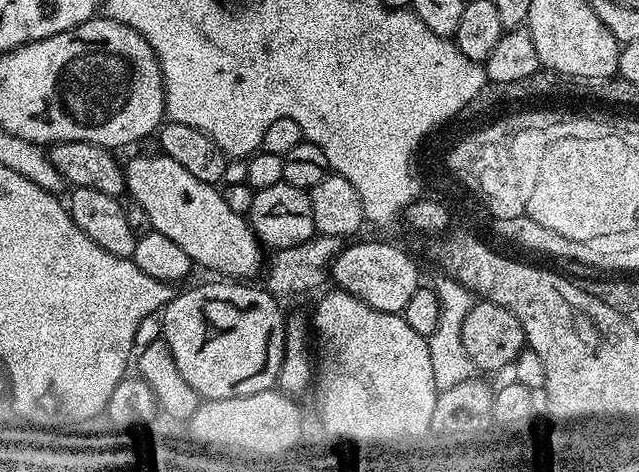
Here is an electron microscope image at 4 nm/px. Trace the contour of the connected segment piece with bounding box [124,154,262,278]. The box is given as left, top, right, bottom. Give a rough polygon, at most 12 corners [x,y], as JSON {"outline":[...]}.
{"outline":[[163,154],[124,168],[152,231],[224,278],[262,244],[219,187]]}

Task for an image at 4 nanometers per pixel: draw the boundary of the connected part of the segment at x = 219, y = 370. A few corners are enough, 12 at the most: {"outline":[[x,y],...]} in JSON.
{"outline":[[248,282],[177,291],[174,366],[204,400],[269,391],[285,313]]}

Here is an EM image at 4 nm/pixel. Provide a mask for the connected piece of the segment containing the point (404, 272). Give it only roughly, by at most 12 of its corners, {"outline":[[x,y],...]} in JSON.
{"outline":[[364,240],[330,265],[341,292],[403,313],[422,287],[396,244]]}

